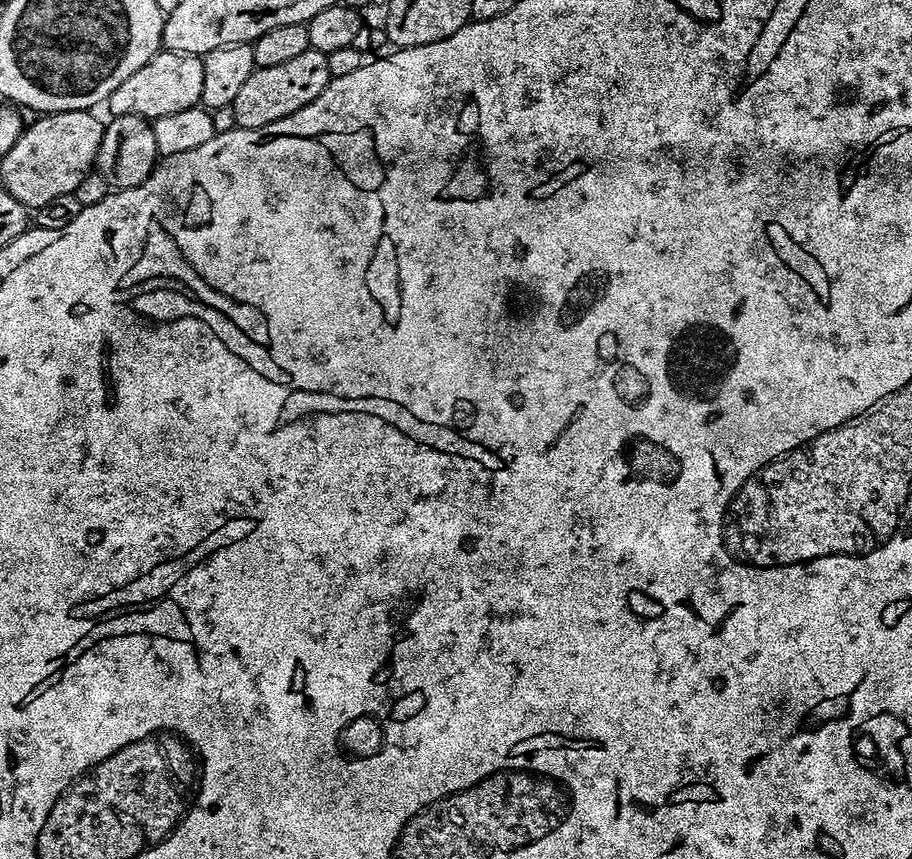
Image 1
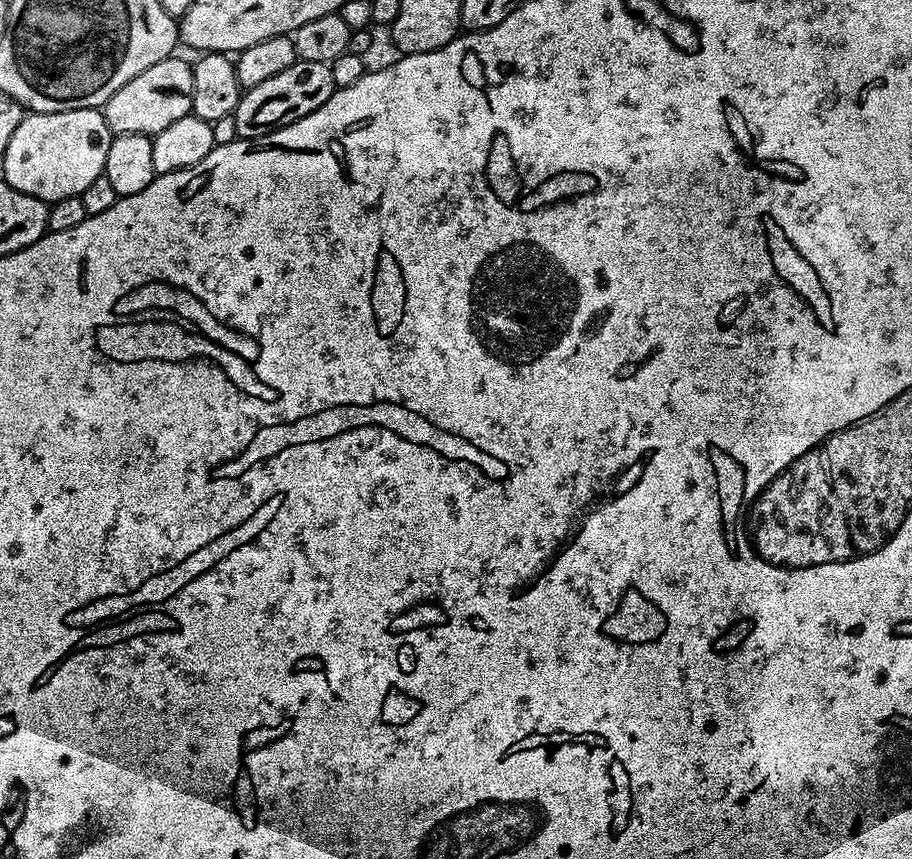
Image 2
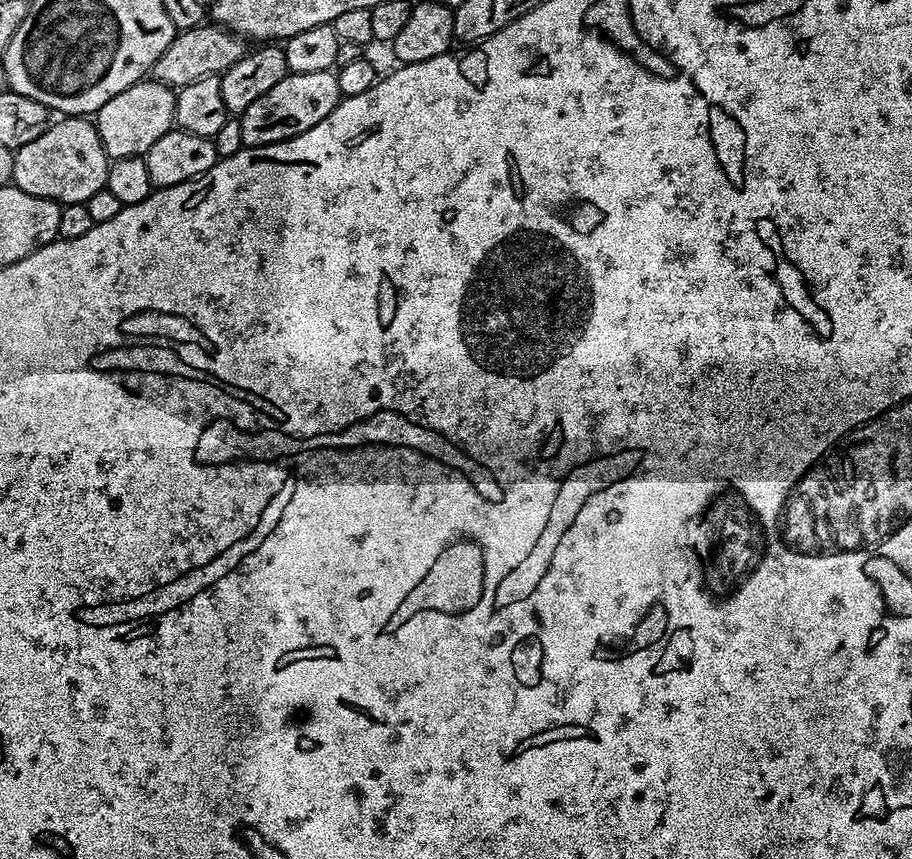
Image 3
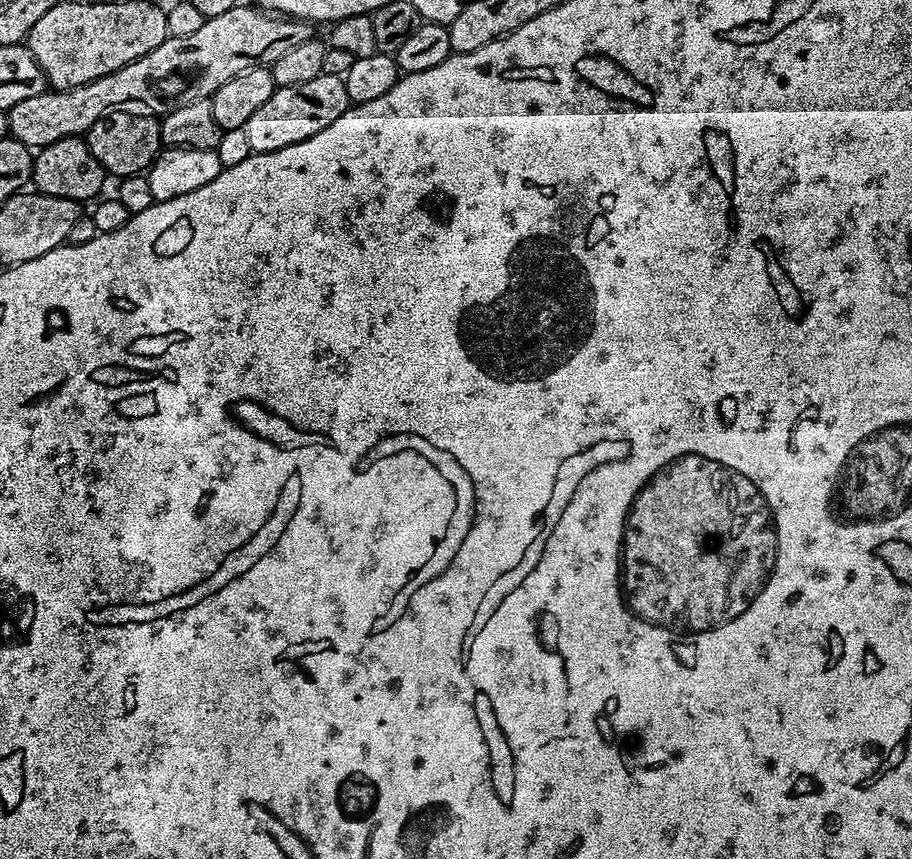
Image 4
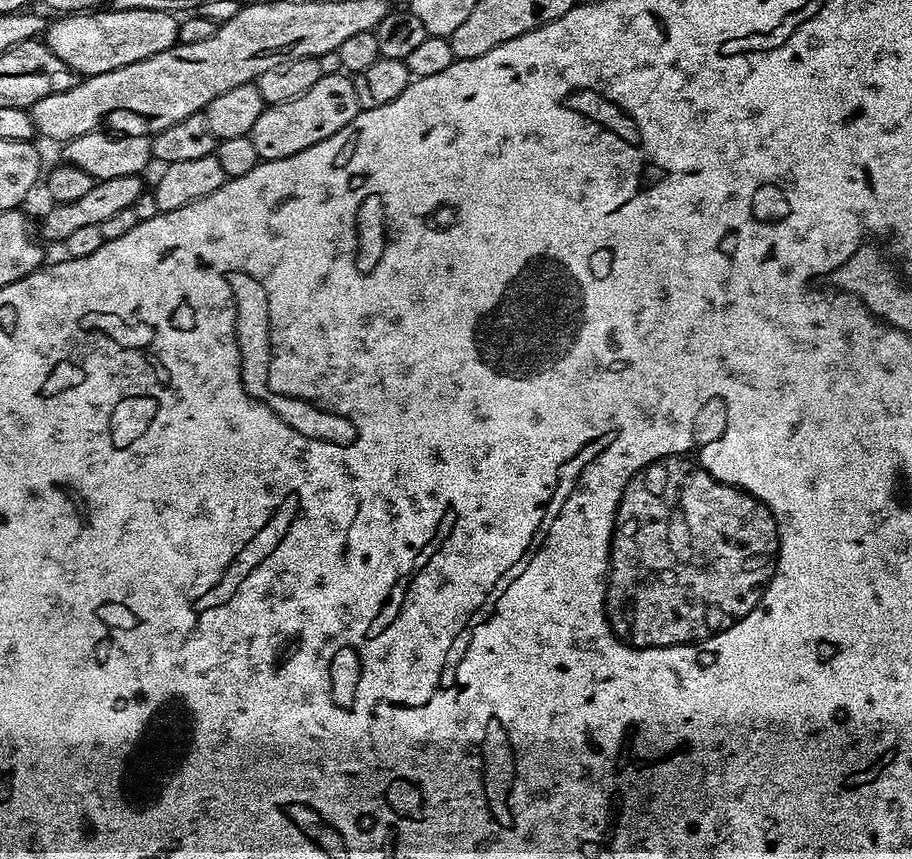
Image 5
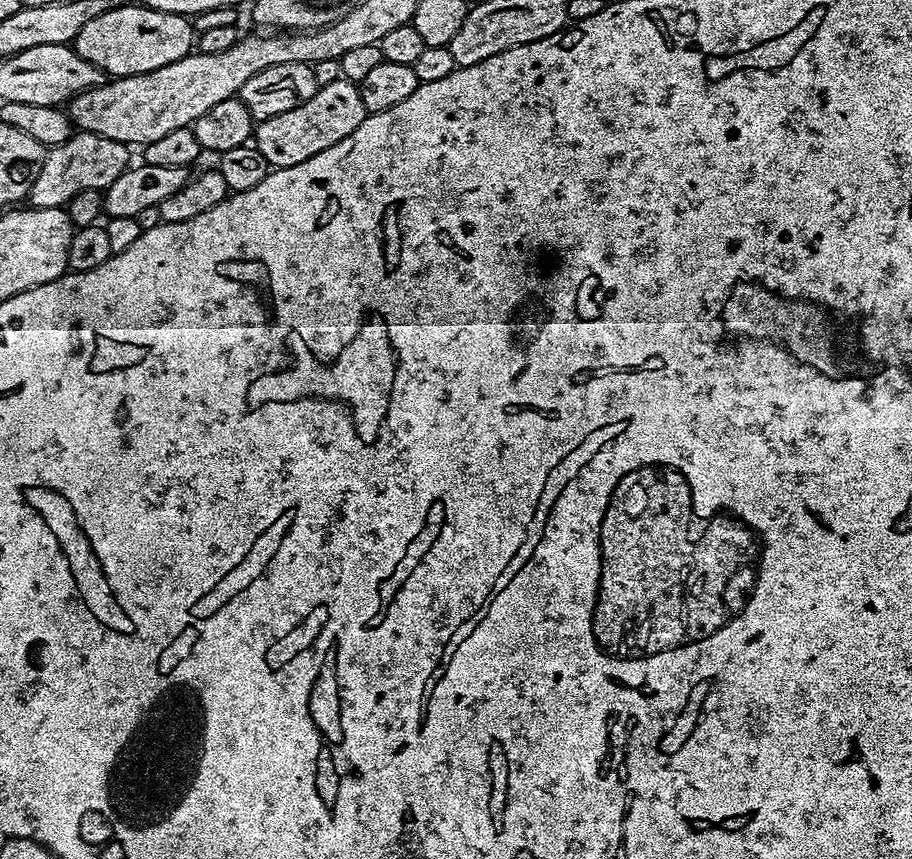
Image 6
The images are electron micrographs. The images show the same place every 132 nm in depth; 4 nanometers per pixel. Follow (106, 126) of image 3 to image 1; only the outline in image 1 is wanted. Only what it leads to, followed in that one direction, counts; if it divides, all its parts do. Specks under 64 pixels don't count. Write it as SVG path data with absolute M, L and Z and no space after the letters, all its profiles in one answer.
M157 52L142 70L134 70L118 90L109 94L106 108L112 116L141 116L143 120L153 121L166 114L178 114L178 110L190 110L200 104L202 98L203 59L185 52Z

